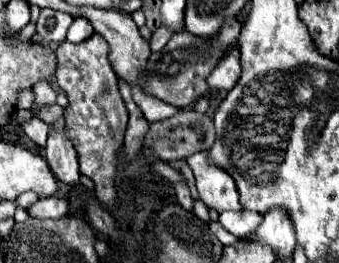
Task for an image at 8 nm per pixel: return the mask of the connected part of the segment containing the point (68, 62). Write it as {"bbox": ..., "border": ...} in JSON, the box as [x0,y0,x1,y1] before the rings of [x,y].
{"bbox":[55,33,129,207],"border":[[[97,33],[85,43],[61,43],[55,51],[55,79],[69,97],[69,107],[65,109],[65,131],[77,149],[79,169],[95,183],[97,201],[103,207],[113,207],[117,201],[113,179],[129,115],[119,95],[119,79],[107,59],[107,51],[109,47],[105,47],[105,41]]]}

